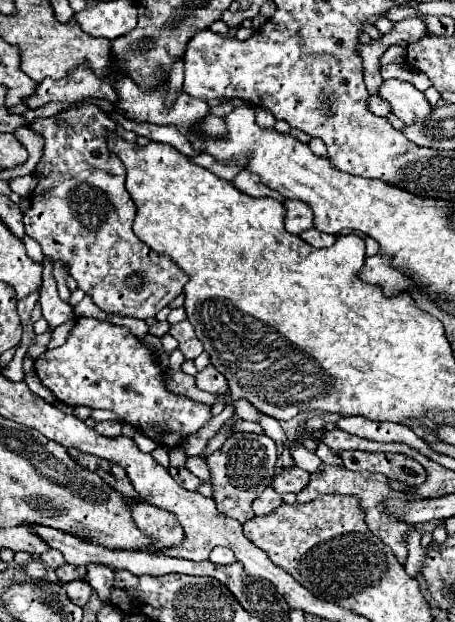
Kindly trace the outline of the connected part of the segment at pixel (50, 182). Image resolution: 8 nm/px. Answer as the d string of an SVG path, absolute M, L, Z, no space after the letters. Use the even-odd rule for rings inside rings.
M84 104L56 118L38 118L32 122L32 130L44 136L46 146L42 160L34 168L38 186L32 192L30 210L24 214L26 234L40 242L46 256L68 264L78 288L90 294L100 310L116 316L154 318L184 292L188 274L168 256L158 256L154 250L146 248L132 232L136 204L126 192L124 174L104 170L104 160L108 160L106 132L110 130L110 120L104 114L94 118L94 112L98 112L98 106ZM132 272L140 272L148 284L144 282L138 290L126 288L124 278Z

